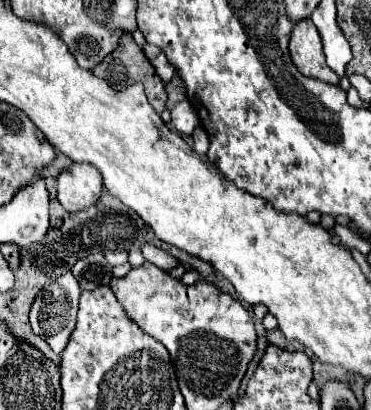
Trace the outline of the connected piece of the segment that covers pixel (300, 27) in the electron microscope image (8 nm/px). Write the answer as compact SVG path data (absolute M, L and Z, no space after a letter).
M302 19L294 23L288 49L290 49L294 65L298 67L302 75L316 77L326 83L340 81L340 77L326 65L326 57L322 53L322 39L312 19Z

